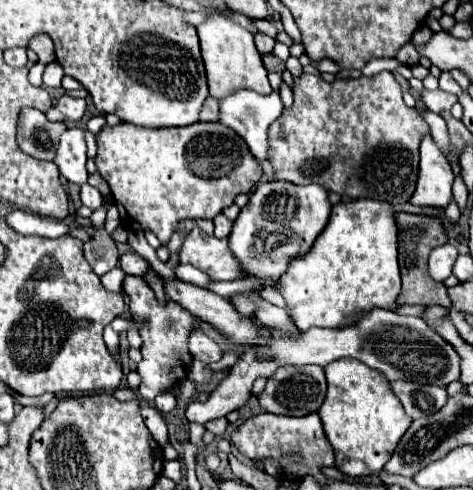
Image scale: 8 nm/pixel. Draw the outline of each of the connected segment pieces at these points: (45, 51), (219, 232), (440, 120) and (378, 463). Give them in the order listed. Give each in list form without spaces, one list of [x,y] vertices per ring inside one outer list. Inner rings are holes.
[[[46,33],[34,35],[34,37],[30,39],[30,43],[28,43],[28,49],[32,49],[32,51],[38,55],[40,63],[52,63],[52,61],[56,59],[56,57],[54,57],[52,39],[50,39]]]
[[[222,213],[214,217],[214,225],[216,225],[216,233],[214,235],[220,237],[220,239],[222,237],[228,237],[230,231],[232,231],[232,221],[226,215],[222,215]]]
[[[422,109],[420,115],[422,115],[422,119],[428,123],[430,133],[432,133],[432,137],[436,137],[436,141],[438,141],[440,149],[444,151],[444,155],[448,155],[450,143],[448,143],[448,131],[446,131],[446,121],[444,121],[444,117],[438,115],[438,113],[432,113],[432,111],[428,111],[428,109]]]
[[[338,359],[338,361],[332,361],[330,365],[326,365],[324,371],[326,371],[326,381],[328,381],[328,393],[326,393],[322,407],[318,409],[318,415],[322,419],[324,433],[330,441],[330,445],[334,447],[336,469],[340,469],[342,461],[346,461],[346,459],[360,459],[368,465],[370,473],[380,473],[382,467],[390,461],[398,441],[410,427],[412,419],[404,413],[404,409],[402,409],[398,397],[392,393],[386,377],[382,373],[370,369],[368,365],[364,365],[356,359]]]

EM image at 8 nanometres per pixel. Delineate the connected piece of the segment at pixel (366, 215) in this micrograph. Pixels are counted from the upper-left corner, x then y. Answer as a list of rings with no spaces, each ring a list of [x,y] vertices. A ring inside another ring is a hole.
[[[354,199],[350,203],[338,203],[332,207],[332,217],[328,221],[328,225],[324,227],[324,233],[318,237],[318,241],[312,245],[312,249],[304,255],[304,257],[298,257],[298,259],[292,259],[290,265],[288,265],[288,271],[280,277],[280,289],[278,293],[284,297],[286,301],[286,309],[292,317],[292,321],[296,323],[296,327],[300,331],[308,331],[310,327],[330,327],[330,329],[342,329],[342,327],[348,327],[348,325],[354,325],[362,315],[370,313],[374,307],[386,307],[390,311],[398,311],[398,295],[400,295],[400,269],[398,269],[398,245],[396,245],[396,223],[394,223],[394,217],[392,217],[394,209],[392,205],[384,203],[384,201],[372,201],[372,199]]]

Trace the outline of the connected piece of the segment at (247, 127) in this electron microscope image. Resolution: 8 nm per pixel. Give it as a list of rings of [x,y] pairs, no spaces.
[[[238,89],[238,91],[230,93],[228,97],[220,99],[220,123],[230,127],[232,131],[236,131],[246,141],[246,145],[250,147],[254,157],[266,159],[268,157],[268,127],[280,117],[282,109],[284,109],[284,105],[276,91],[262,95],[252,89]]]

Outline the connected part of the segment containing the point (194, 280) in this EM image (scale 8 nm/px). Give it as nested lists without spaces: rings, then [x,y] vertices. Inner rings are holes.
[[[178,265],[178,267],[176,267],[176,277],[178,277],[180,281],[198,285],[198,287],[202,287],[202,289],[206,289],[208,283],[212,283],[212,279],[210,279],[206,273],[200,273],[200,269],[196,269],[196,267],[192,267],[192,265]]]

